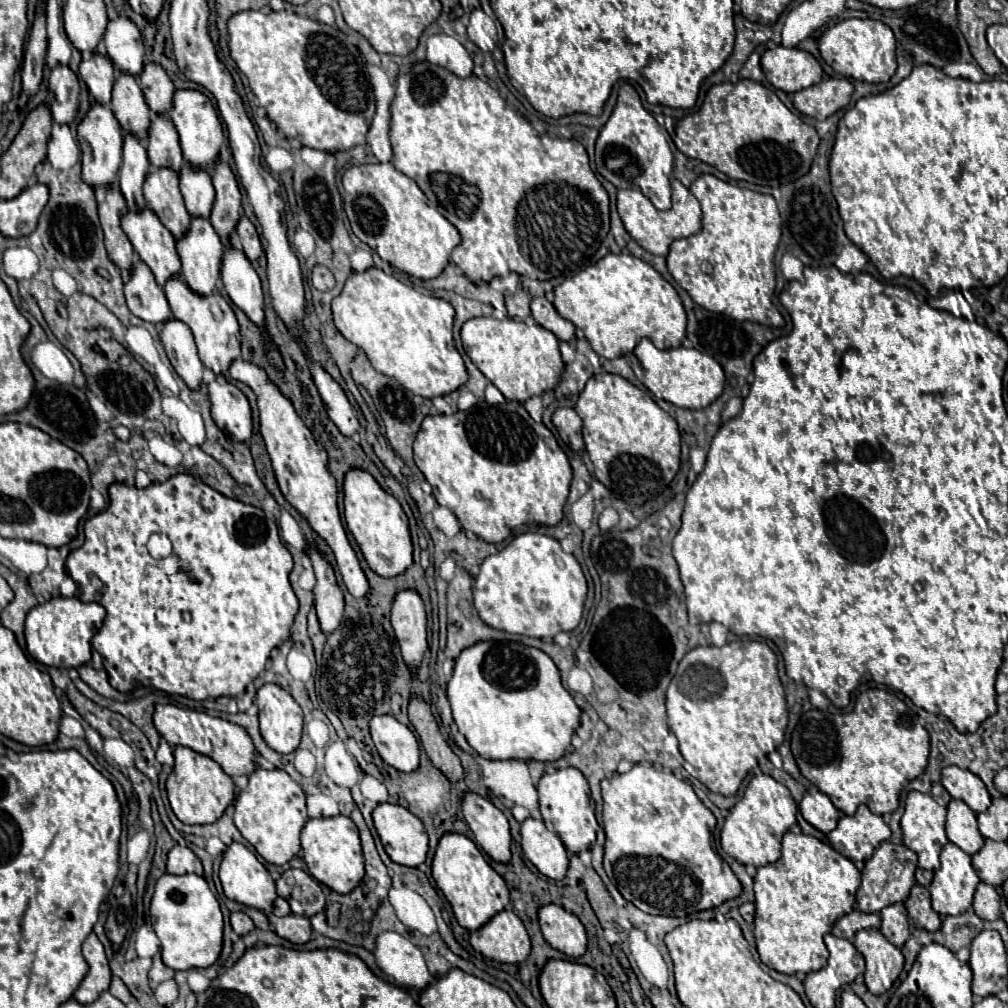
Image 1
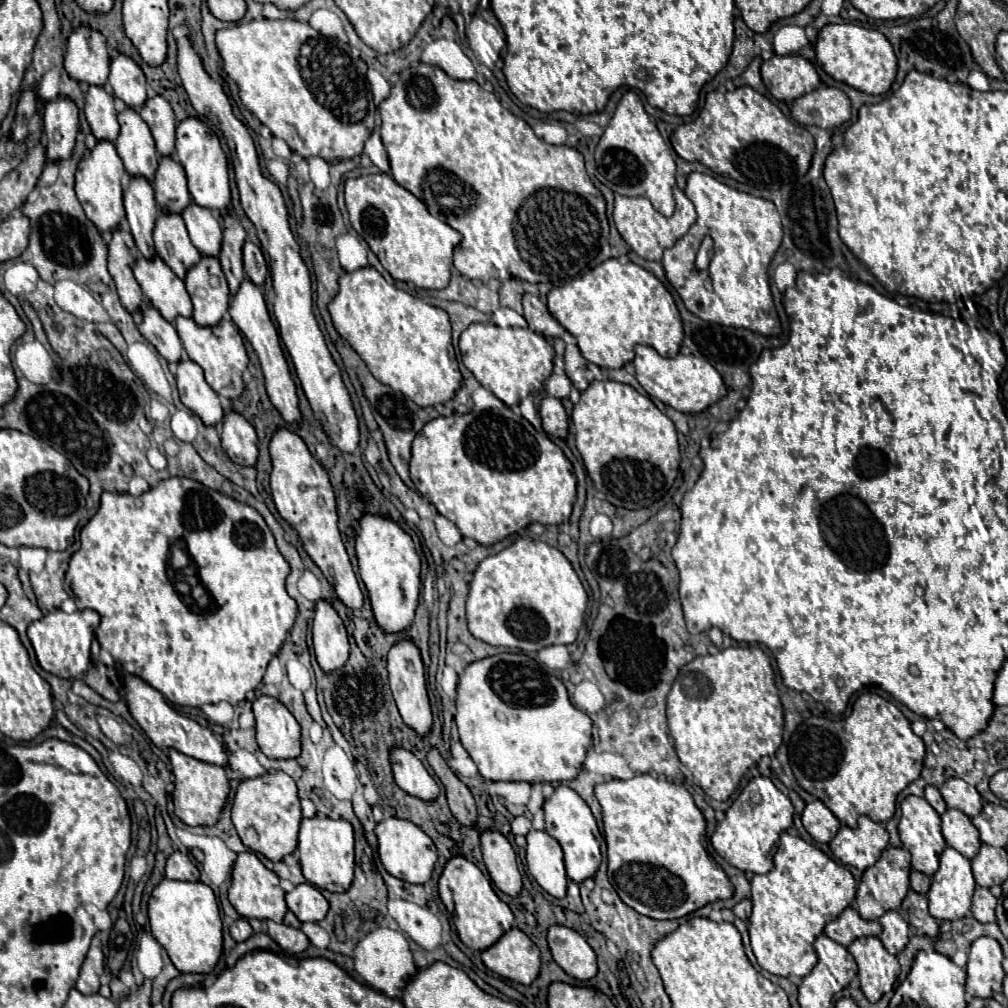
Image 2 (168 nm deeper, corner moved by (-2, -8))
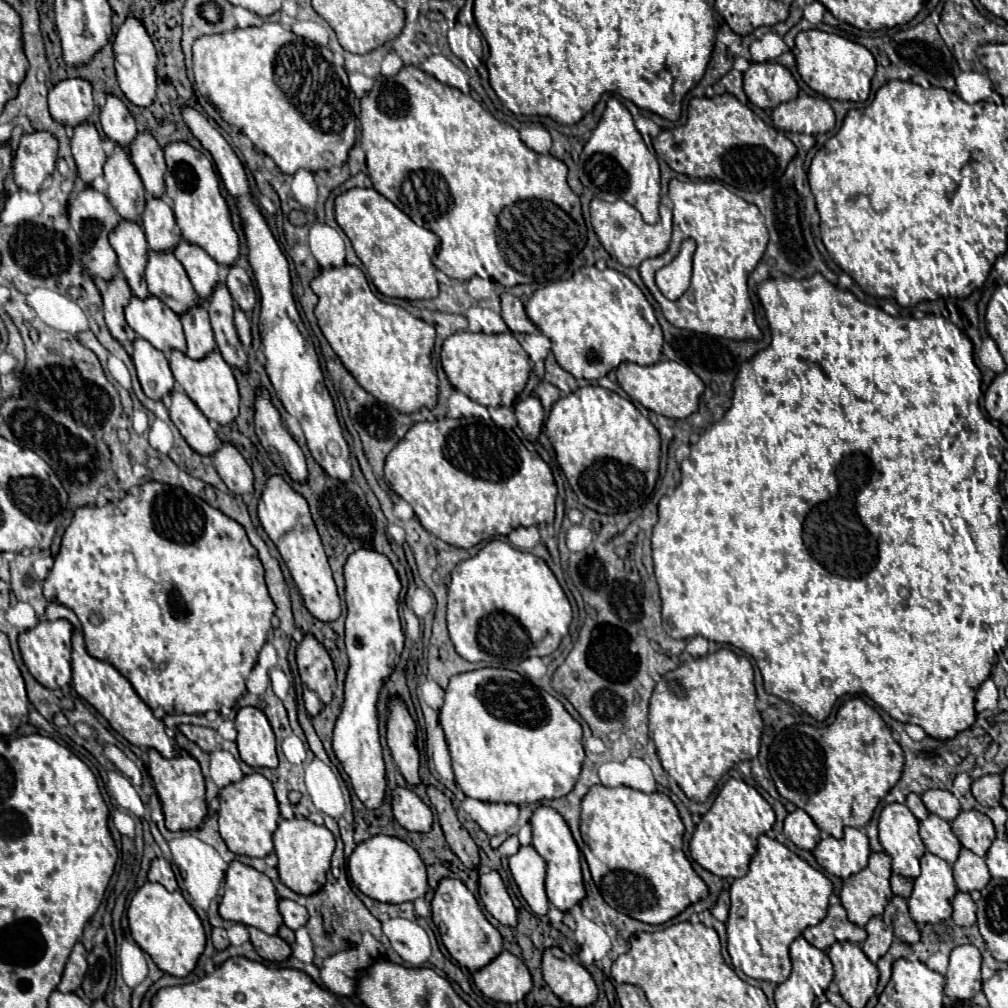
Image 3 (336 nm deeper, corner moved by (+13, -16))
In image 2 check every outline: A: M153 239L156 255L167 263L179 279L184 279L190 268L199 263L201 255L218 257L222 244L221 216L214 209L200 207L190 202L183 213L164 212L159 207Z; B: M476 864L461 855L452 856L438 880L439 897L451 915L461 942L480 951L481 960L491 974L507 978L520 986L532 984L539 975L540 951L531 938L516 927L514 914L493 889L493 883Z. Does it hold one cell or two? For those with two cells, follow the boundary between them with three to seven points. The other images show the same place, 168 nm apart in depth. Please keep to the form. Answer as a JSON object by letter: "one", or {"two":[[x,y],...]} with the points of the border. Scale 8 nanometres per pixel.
{"A":{"two":[[181,214],[187,235],[200,255]]},"B":{"two":[[514,926],[497,939],[480,951]]}}

